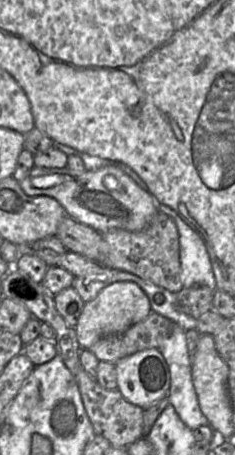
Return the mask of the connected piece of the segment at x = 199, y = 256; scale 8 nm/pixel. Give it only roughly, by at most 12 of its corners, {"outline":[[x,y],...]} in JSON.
{"outline":[[172,208],[172,218],[179,234],[183,288],[216,280],[204,240]]}

